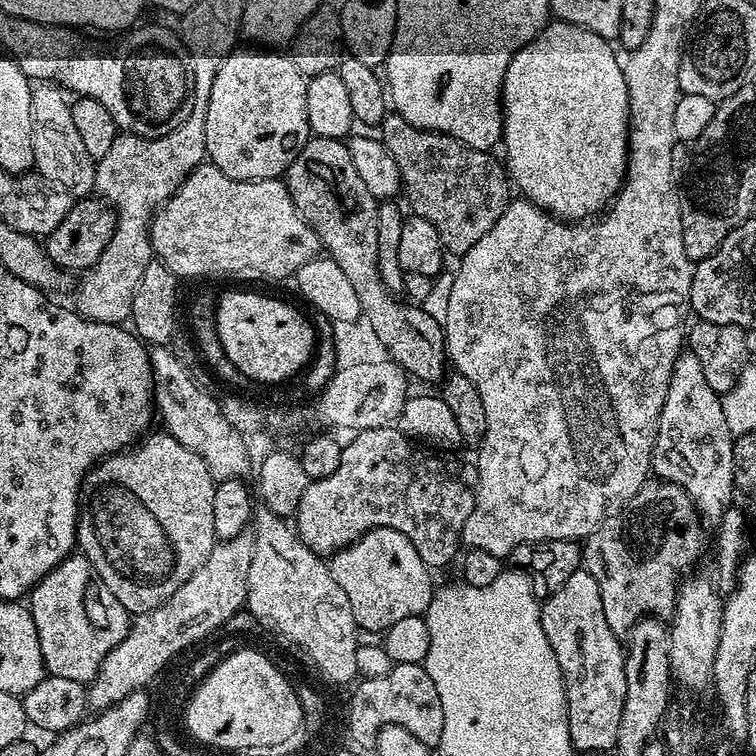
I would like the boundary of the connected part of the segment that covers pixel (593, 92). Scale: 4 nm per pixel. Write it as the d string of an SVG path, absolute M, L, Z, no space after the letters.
M549 22L536 38L530 41L518 54L512 56L510 66L506 70L506 78L502 86L504 95L504 135L502 137L503 159L511 183L520 187L519 195L531 204L536 204L553 216L569 222L584 222L605 211L606 205L620 190L624 182L624 172L628 168L628 91L621 61L616 61L617 49L598 34L585 28L563 22Z

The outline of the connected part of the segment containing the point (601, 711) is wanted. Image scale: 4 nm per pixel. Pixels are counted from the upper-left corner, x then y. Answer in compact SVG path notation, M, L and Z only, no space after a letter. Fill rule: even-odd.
M581 570L570 574L570 578L566 578L566 582L562 582L562 586L558 586L558 590L554 590L540 605L540 621L542 622L542 630L546 630L546 638L550 642L550 646L554 650L554 658L558 658L558 666L562 670L562 678L564 679L564 693L566 694L566 702L568 703L568 729L570 730L570 738L572 739L572 747L577 753L580 752L604 752L615 749L616 739L618 738L618 722L622 722L622 702L626 698L626 670L624 669L624 648L622 647L621 637L614 634L614 630L610 630L610 625L606 623L606 614L602 610L602 594L598 594L598 582L594 582L594 578L587 570Z

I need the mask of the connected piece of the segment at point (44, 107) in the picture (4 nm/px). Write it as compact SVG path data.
M40 82L33 87L30 98L30 138L35 171L49 185L67 192L73 198L93 195L96 161L90 158L90 154L86 154L86 146L74 127L69 97L55 83Z

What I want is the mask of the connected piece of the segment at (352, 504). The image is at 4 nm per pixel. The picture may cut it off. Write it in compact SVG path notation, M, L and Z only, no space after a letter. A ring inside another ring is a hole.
M392 424L386 427L371 427L370 430L362 430L355 433L351 438L353 440L349 444L345 443L342 447L342 462L338 462L338 470L334 470L334 474L330 474L330 478L309 480L305 492L302 493L302 502L298 502L298 510L294 517L294 531L301 542L307 548L313 548L319 557L328 558L337 552L341 552L344 548L349 548L355 540L360 539L370 530L375 528L394 529L410 538L411 545L414 546L419 557L422 558L423 564L430 570L437 570L436 568L448 565L453 560L458 546L461 547L462 526L465 525L466 519L469 518L470 511L473 509L476 501L477 470L475 463L456 460L448 457L451 456L448 454L433 454L431 451L417 446L413 443L411 437L406 436L399 427Z

